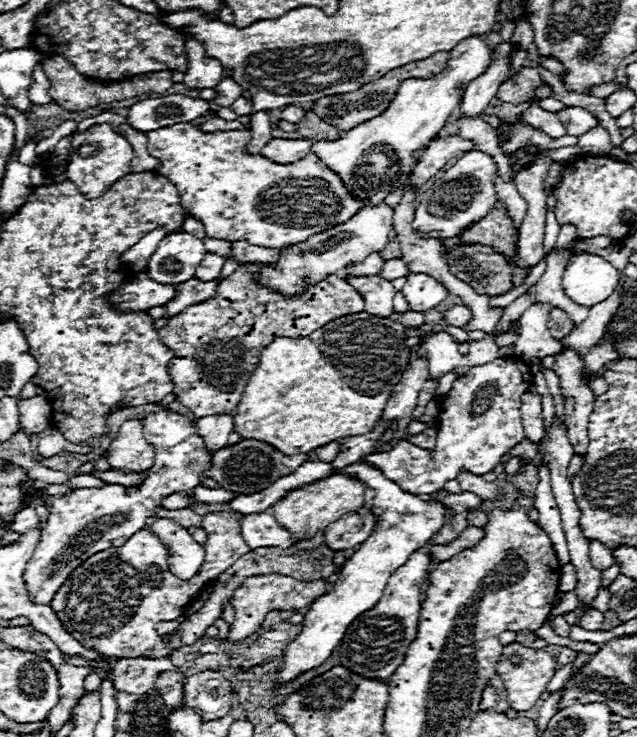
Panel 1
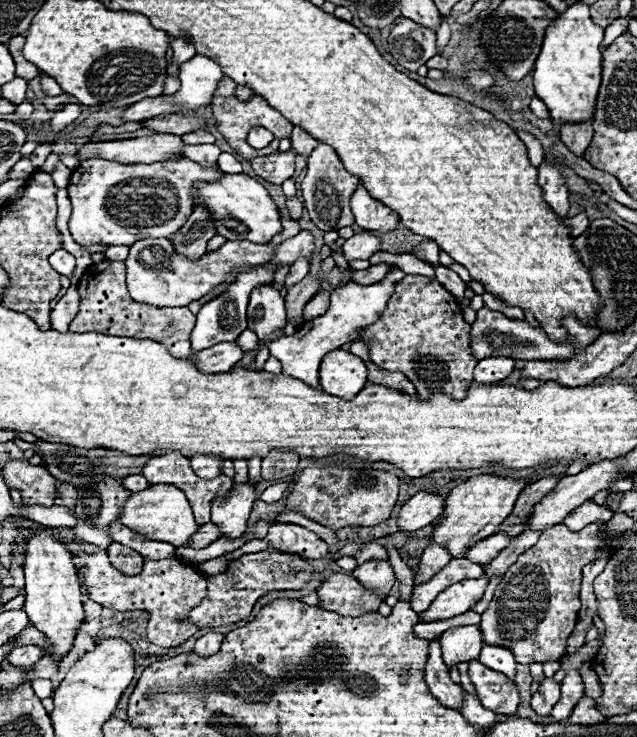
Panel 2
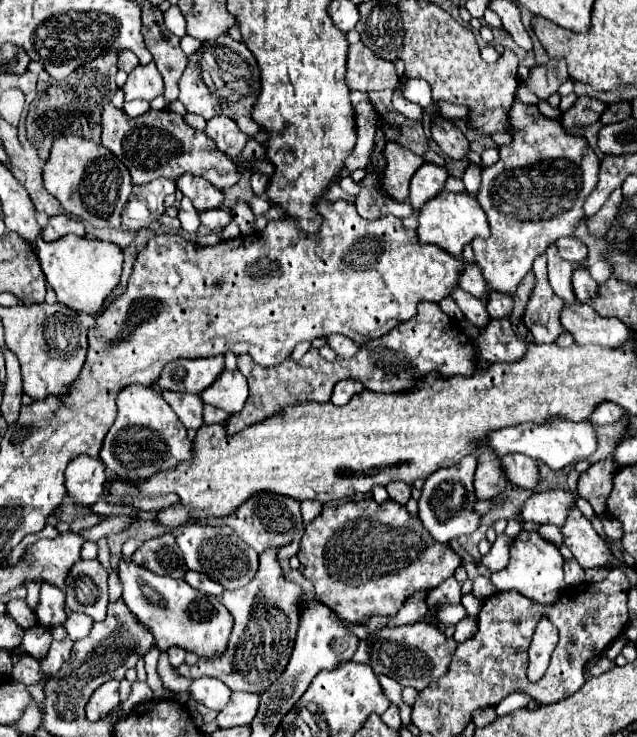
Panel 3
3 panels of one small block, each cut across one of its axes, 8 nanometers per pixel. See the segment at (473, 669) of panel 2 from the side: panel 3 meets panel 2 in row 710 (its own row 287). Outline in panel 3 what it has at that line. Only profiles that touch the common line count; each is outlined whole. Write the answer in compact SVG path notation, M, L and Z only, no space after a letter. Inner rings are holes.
M518 98L508 112L508 122L512 122L512 142L508 146L498 146L500 160L482 170L482 186L476 194L490 222L490 238L474 238L472 248L476 254L476 264L480 266L490 288L514 294L516 286L532 270L532 260L542 254L550 242L556 242L560 236L572 236L574 226L584 218L582 206L598 182L600 160L588 148L584 138L568 134L562 130L558 120L542 116L536 106L528 106Z

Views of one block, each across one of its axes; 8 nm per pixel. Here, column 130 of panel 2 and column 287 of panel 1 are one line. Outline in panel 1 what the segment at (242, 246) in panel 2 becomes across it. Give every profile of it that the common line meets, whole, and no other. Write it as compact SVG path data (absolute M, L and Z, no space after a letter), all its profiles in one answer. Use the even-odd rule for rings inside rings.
M384 202L376 208L364 206L350 220L346 220L346 224L338 224L326 232L318 232L302 244L290 244L286 248L280 248L280 258L274 264L264 264L254 280L286 296L304 292L318 280L324 280L330 274L338 274L342 268L346 268L346 264L354 260L364 260L374 252L382 252L388 244L388 232L392 230L392 214L392 208Z

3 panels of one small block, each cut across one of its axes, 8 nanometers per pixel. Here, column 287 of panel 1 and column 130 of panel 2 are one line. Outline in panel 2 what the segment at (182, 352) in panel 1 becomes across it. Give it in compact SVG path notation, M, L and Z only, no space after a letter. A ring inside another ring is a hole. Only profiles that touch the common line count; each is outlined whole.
M104 260L92 264L78 282L80 310L70 322L70 332L108 332L108 336L132 336L164 342L168 352L176 358L190 358L190 332L196 316L184 308L156 308L150 304L134 302L126 290L126 266L118 260Z

